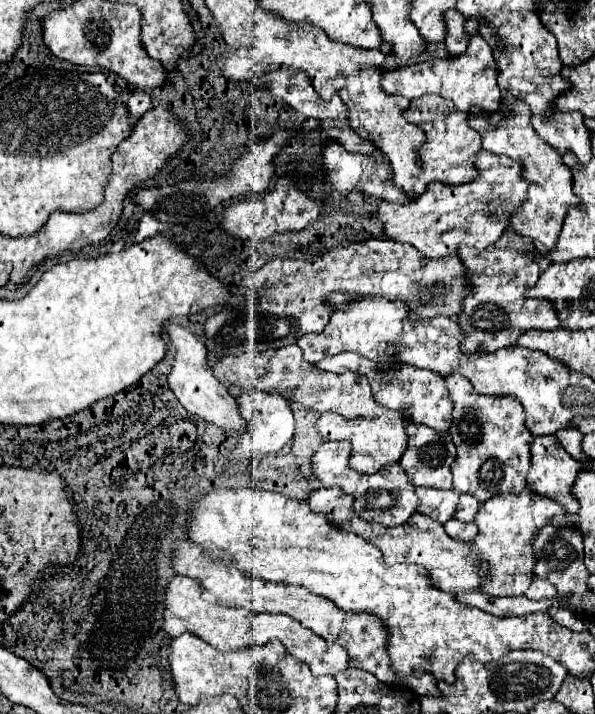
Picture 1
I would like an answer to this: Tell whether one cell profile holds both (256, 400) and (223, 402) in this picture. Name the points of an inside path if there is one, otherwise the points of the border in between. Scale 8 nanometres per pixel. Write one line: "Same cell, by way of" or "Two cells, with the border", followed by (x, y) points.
Two cells, with the border (237, 398), (238, 405), (240, 406), (240, 411), (242, 412), (243, 418), (245, 418), (245, 428), (243, 430), (243, 433), (239, 436)

